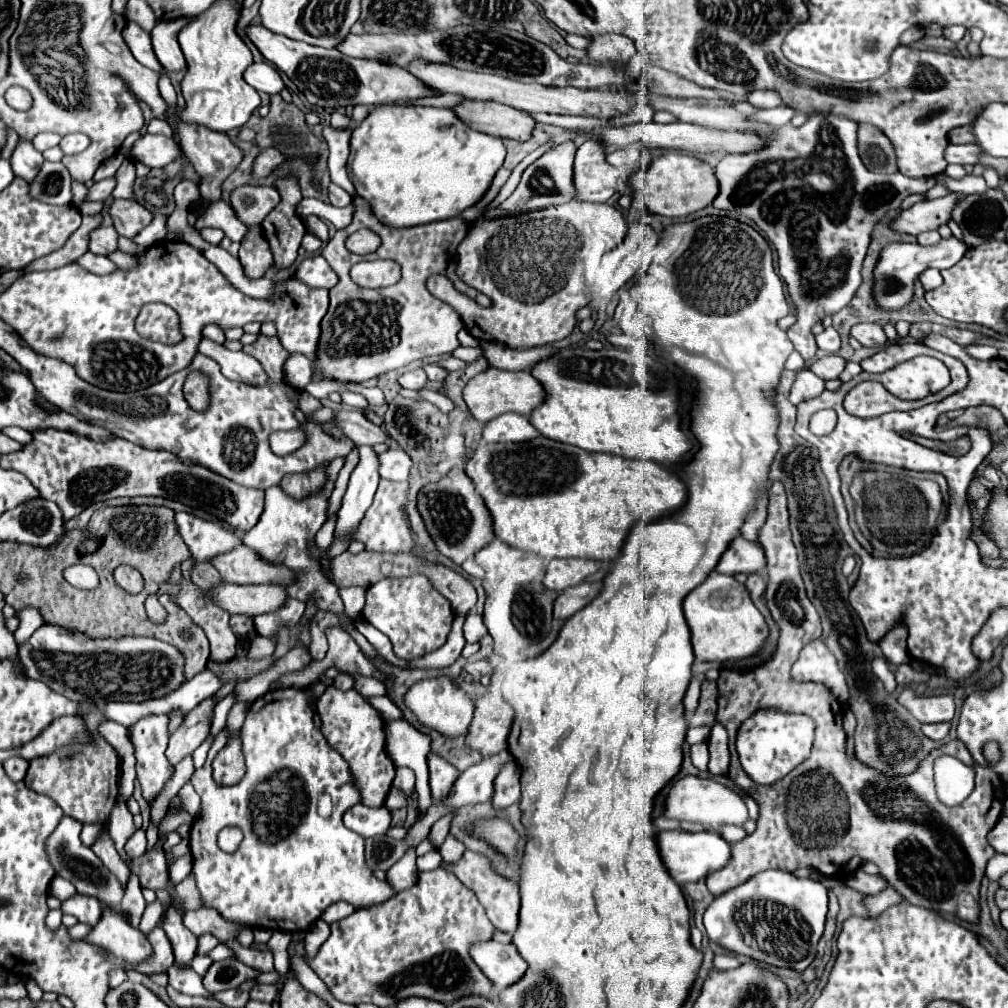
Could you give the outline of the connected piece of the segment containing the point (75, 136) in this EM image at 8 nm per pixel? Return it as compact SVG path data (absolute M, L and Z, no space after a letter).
M70 133L70 135L64 135L62 141L60 141L60 147L62 147L64 155L80 153L80 151L84 151L88 145L90 145L90 139L88 139L84 133Z

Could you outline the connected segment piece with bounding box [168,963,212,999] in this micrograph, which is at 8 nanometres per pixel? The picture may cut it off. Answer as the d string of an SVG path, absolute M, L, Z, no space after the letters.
M172 965L168 969L168 977L170 977L170 985L184 995L200 995L206 999L212 999L212 995L204 989L202 985L202 977L192 969L192 965Z

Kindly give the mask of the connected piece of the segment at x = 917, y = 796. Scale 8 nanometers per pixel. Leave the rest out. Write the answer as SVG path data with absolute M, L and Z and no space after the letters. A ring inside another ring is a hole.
M776 481L768 491L768 517L758 539L768 567L766 605L780 627L778 647L772 659L760 667L742 673L730 669L720 671L716 717L730 735L728 777L742 787L744 793L748 787L748 795L762 809L762 817L758 815L754 833L746 835L742 841L730 843L732 857L728 865L708 875L706 887L712 895L720 895L770 867L782 871L812 867L828 877L846 877L846 873L860 867L860 861L872 861L880 867L880 875L884 875L908 903L952 913L968 923L978 923L980 881L988 859L996 853L986 835L1002 815L1006 799L1004 783L990 767L980 767L958 739L934 749L918 765L914 775L908 777L884 777L878 775L878 771L862 767L856 759L846 757L842 705L822 683L790 681L790 667L796 661L798 651L820 637L820 617L806 597L788 523L784 485ZM760 709L802 713L810 715L816 723L810 757L774 785L756 785L740 767L734 745L740 725ZM946 753L968 755L968 765L976 771L976 789L956 807L946 807L934 793L932 763L938 755Z

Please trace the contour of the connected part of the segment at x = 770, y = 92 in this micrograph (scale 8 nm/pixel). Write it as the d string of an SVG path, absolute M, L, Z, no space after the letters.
M758 89L754 93L748 95L748 101L756 107L764 107L764 109L770 109L770 107L780 107L784 105L782 97L778 95L778 91L774 89Z

